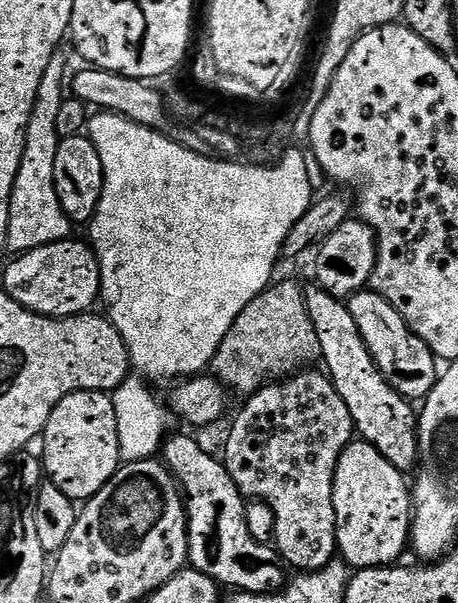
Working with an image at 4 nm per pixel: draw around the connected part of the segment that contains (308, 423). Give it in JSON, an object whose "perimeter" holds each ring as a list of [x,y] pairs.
{"perimeter":[[[302,369],[297,373],[283,378],[280,385],[267,385],[245,400],[246,408],[239,413],[234,419],[234,428],[230,431],[230,436],[226,439],[226,455],[224,462],[232,481],[236,481],[236,489],[240,489],[242,498],[247,501],[257,501],[267,503],[276,517],[276,529],[274,530],[273,546],[282,557],[282,562],[289,565],[298,573],[313,573],[320,571],[335,562],[336,552],[338,549],[338,538],[336,537],[336,509],[334,508],[334,478],[340,457],[344,449],[355,438],[356,432],[352,413],[348,413],[348,405],[344,405],[344,397],[336,393],[334,383],[330,380],[329,374],[323,373],[318,369]]]}

